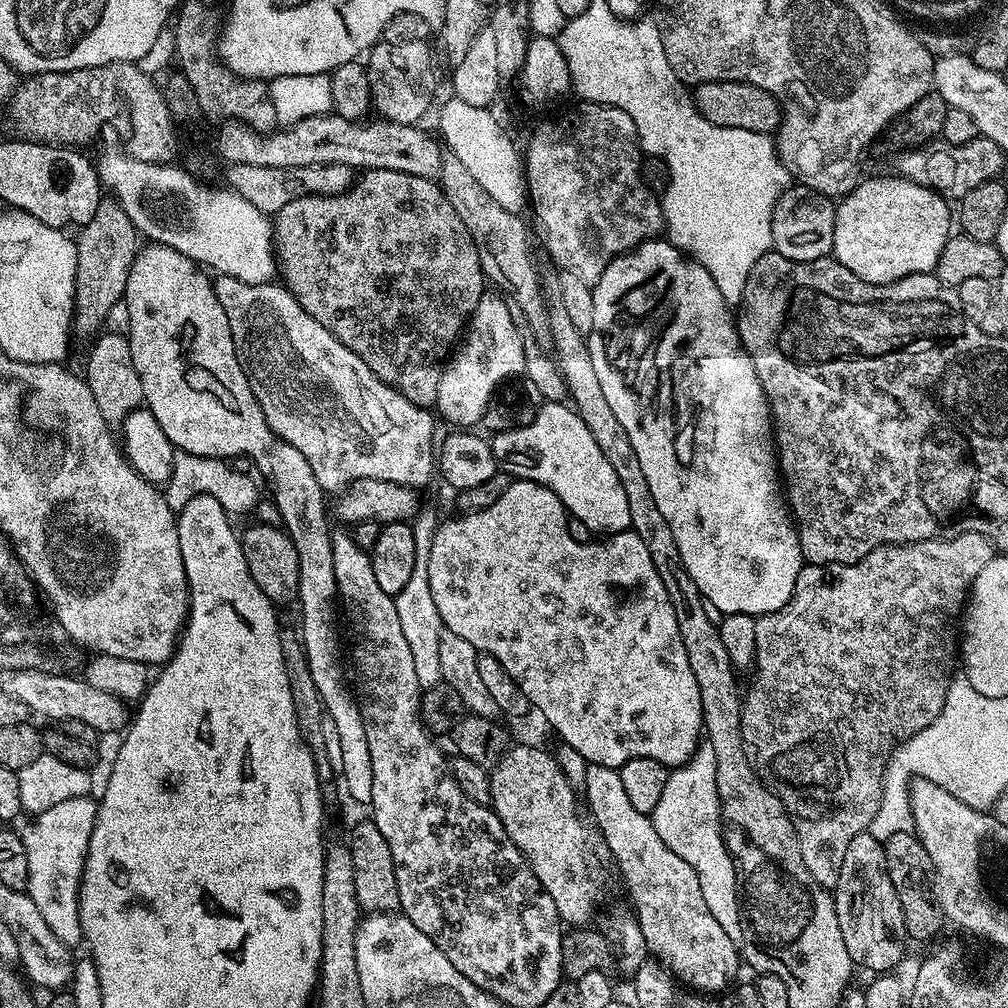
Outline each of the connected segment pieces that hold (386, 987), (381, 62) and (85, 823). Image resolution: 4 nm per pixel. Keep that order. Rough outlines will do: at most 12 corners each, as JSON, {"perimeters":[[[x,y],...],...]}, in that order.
{"perimeters":[[[368,914],[356,928],[363,987],[414,990],[422,930],[403,914]],[[423,40],[377,42],[367,56],[371,107],[419,125],[436,92]],[[69,798],[20,837],[28,897],[79,941],[80,880],[97,801]]]}

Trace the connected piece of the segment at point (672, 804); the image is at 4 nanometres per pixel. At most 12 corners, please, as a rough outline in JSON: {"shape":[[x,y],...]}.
{"shape":[[714,750],[673,767],[652,824],[697,872],[731,942],[743,945],[738,869],[720,823]]}

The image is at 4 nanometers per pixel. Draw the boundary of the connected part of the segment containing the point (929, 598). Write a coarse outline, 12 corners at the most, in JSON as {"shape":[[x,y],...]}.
{"shape":[[967,530],[801,567],[756,617],[751,765],[835,889],[950,699]]}

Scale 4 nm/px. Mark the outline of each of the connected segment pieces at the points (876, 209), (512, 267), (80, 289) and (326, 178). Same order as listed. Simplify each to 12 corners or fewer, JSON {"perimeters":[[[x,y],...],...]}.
{"perimeters":[[[861,179],[831,255],[867,284],[931,273],[954,228],[941,193]],[[445,155],[438,183],[485,277],[547,333],[525,217]],[[101,199],[75,237],[72,332],[92,338],[123,301],[138,251]],[[228,164],[227,187],[275,214],[303,196],[338,194],[350,166]]]}

